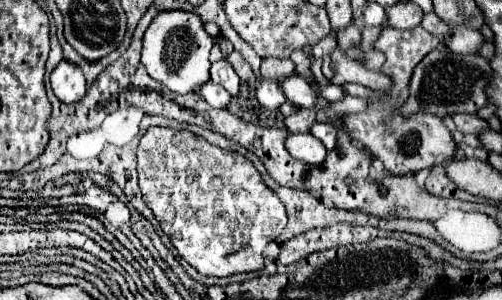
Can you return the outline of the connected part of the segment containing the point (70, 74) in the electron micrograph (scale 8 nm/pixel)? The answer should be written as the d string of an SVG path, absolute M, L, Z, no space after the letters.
M61 60L57 68L51 72L51 88L61 102L71 104L71 102L79 102L85 96L87 84L77 64L69 60Z

